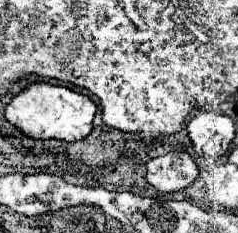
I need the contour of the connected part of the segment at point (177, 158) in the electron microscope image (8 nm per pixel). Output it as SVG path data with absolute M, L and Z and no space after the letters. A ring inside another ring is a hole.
M169 152L165 156L147 162L147 182L161 194L173 194L185 190L199 170L187 152Z

